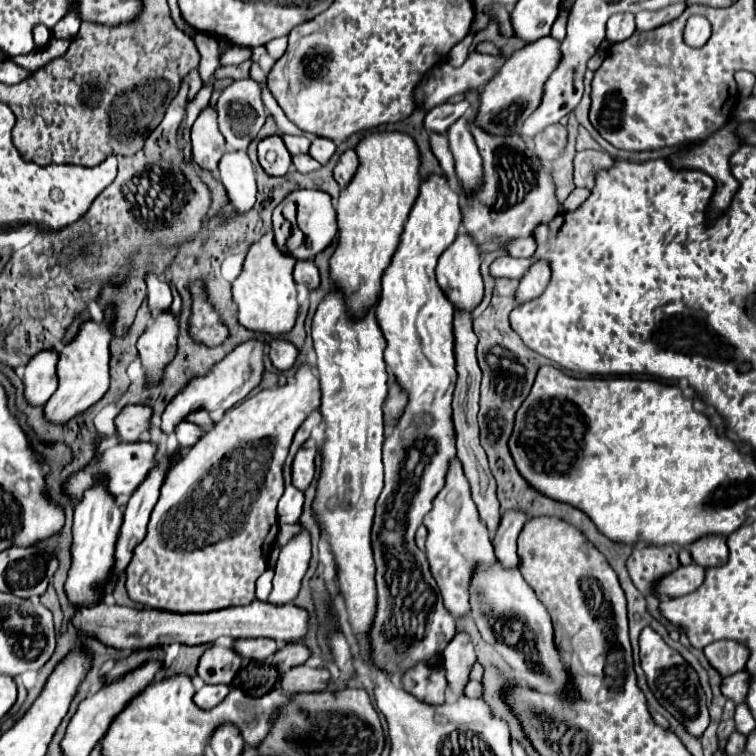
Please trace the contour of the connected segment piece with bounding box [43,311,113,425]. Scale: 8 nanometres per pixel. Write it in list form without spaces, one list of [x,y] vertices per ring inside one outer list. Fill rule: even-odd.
[[[107,311],[103,317],[103,329],[95,321],[83,323],[77,337],[59,351],[57,361],[57,377],[59,387],[53,393],[53,397],[45,403],[43,413],[45,419],[53,425],[65,425],[79,413],[87,411],[91,405],[103,399],[103,395],[109,389],[109,341],[111,341],[111,329],[109,321],[113,321],[113,313]]]

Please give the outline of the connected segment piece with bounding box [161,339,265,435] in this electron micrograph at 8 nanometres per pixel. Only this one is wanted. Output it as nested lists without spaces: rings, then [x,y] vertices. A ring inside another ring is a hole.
[[[249,339],[241,345],[237,345],[221,363],[217,363],[217,367],[213,367],[213,371],[209,371],[209,375],[193,379],[193,383],[189,383],[189,387],[185,387],[185,391],[181,391],[181,395],[177,395],[177,399],[173,403],[169,403],[169,407],[165,409],[161,431],[165,435],[173,433],[175,425],[181,423],[185,419],[185,415],[195,411],[195,409],[227,411],[235,403],[243,401],[261,383],[261,377],[263,377],[263,371],[265,371],[263,369],[263,351],[265,351],[263,341]]]

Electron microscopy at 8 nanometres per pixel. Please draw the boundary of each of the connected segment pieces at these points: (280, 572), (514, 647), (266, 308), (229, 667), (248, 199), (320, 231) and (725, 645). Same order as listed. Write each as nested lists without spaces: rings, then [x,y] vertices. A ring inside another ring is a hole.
[[[301,531],[301,535],[297,535],[285,547],[281,547],[281,555],[273,577],[273,591],[267,603],[279,607],[291,603],[297,597],[301,589],[301,579],[309,567],[309,559],[311,559],[309,533]]]
[[[499,561],[493,565],[475,563],[469,583],[469,605],[469,615],[473,617],[481,637],[503,655],[507,665],[517,673],[519,681],[543,693],[563,689],[567,675],[553,643],[553,623],[547,609],[539,603],[535,591],[519,573],[519,567],[503,567]]]
[[[265,233],[251,245],[243,261],[241,275],[233,281],[233,301],[239,307],[239,323],[253,331],[265,331],[271,335],[287,333],[297,319],[297,291],[293,281],[295,259],[281,253],[275,247],[273,233]]]
[[[220,637],[203,653],[197,667],[203,683],[223,683],[228,686],[233,683],[237,671],[243,665],[243,657],[235,653],[232,643],[232,639]]]
[[[229,151],[219,161],[219,177],[227,187],[237,213],[245,213],[255,203],[255,171],[245,151]]]
[[[293,191],[289,195],[297,203],[297,223],[303,231],[303,243],[291,251],[295,259],[309,259],[323,251],[337,235],[335,209],[331,197],[323,191]]]
[[[717,641],[703,649],[707,661],[713,669],[719,671],[721,677],[727,677],[745,668],[749,659],[749,649],[739,641]]]

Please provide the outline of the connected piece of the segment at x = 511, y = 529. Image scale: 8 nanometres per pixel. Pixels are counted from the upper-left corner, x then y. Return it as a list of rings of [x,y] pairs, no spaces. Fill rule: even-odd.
[[[509,509],[501,515],[501,523],[491,539],[495,555],[497,559],[501,559],[501,563],[519,563],[515,541],[527,519],[527,513],[521,509]]]

